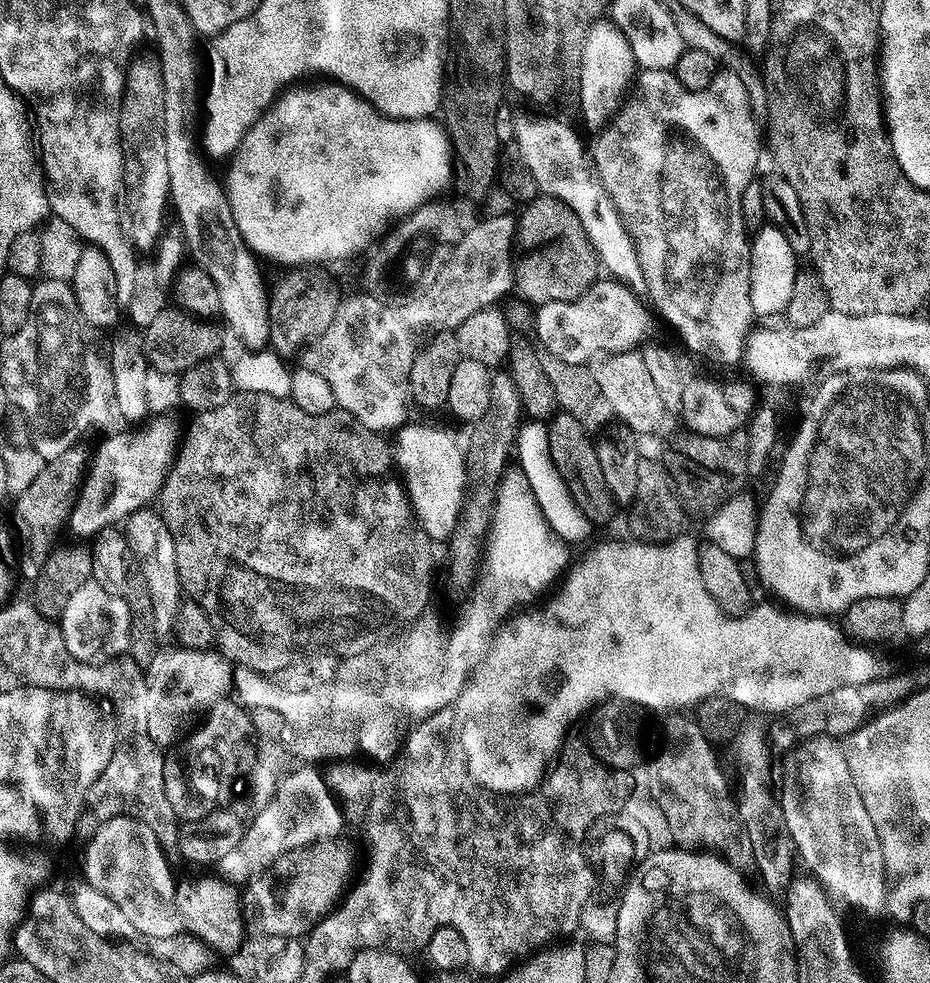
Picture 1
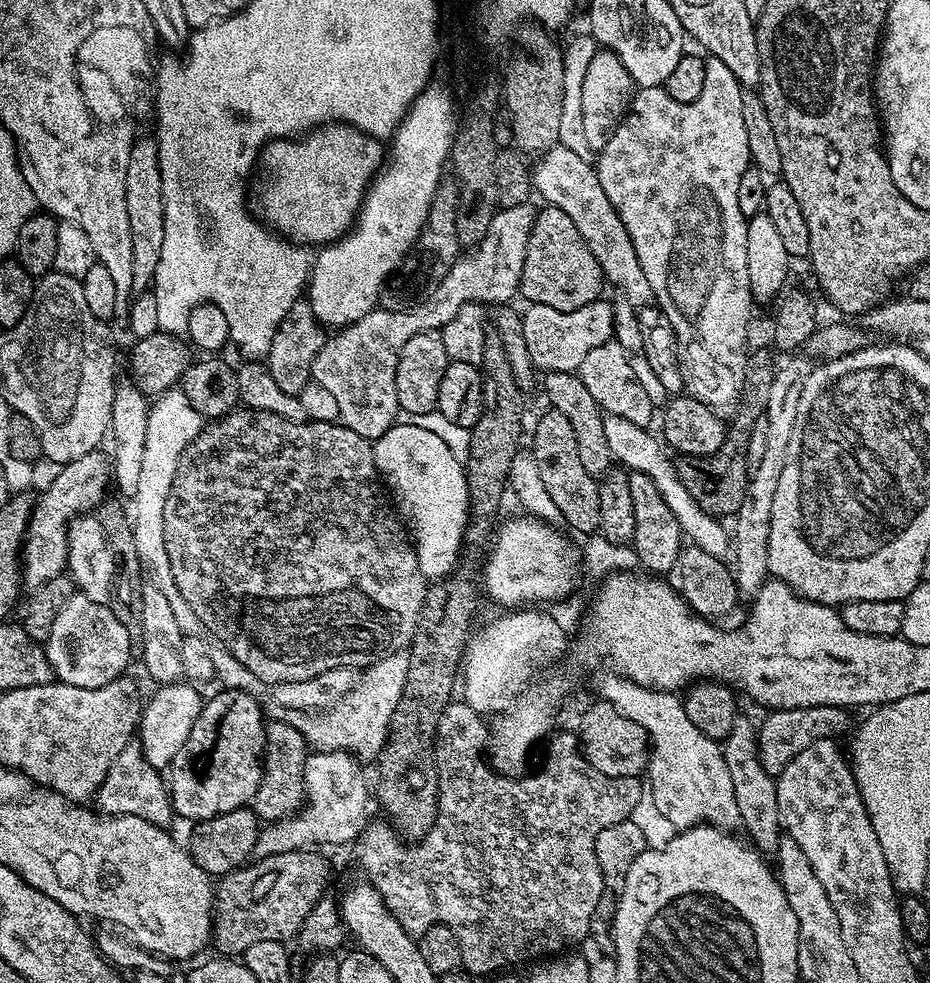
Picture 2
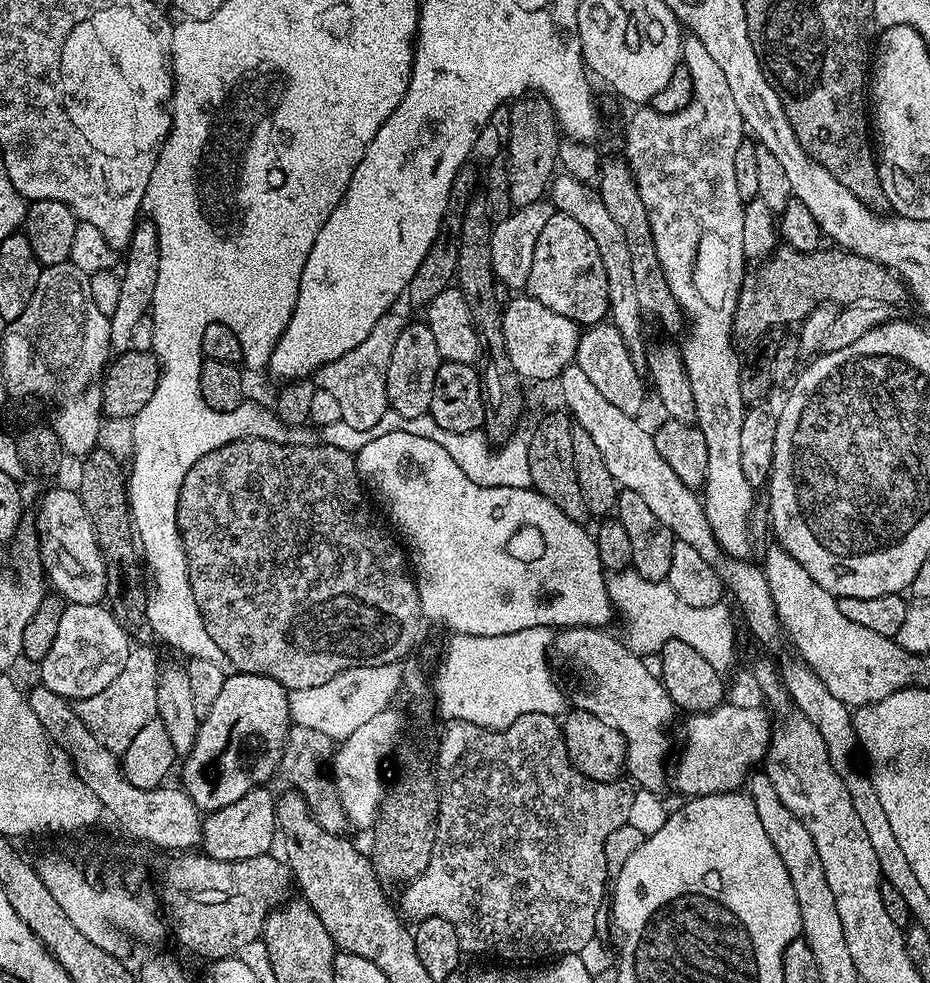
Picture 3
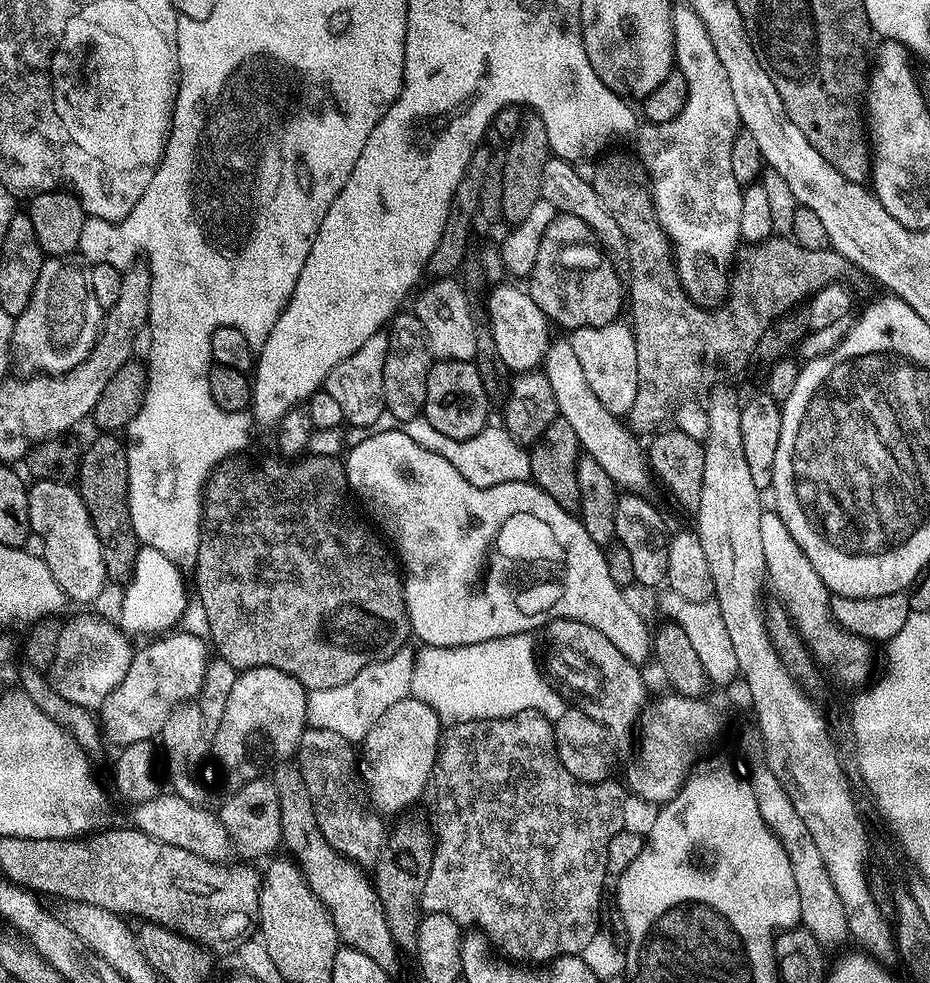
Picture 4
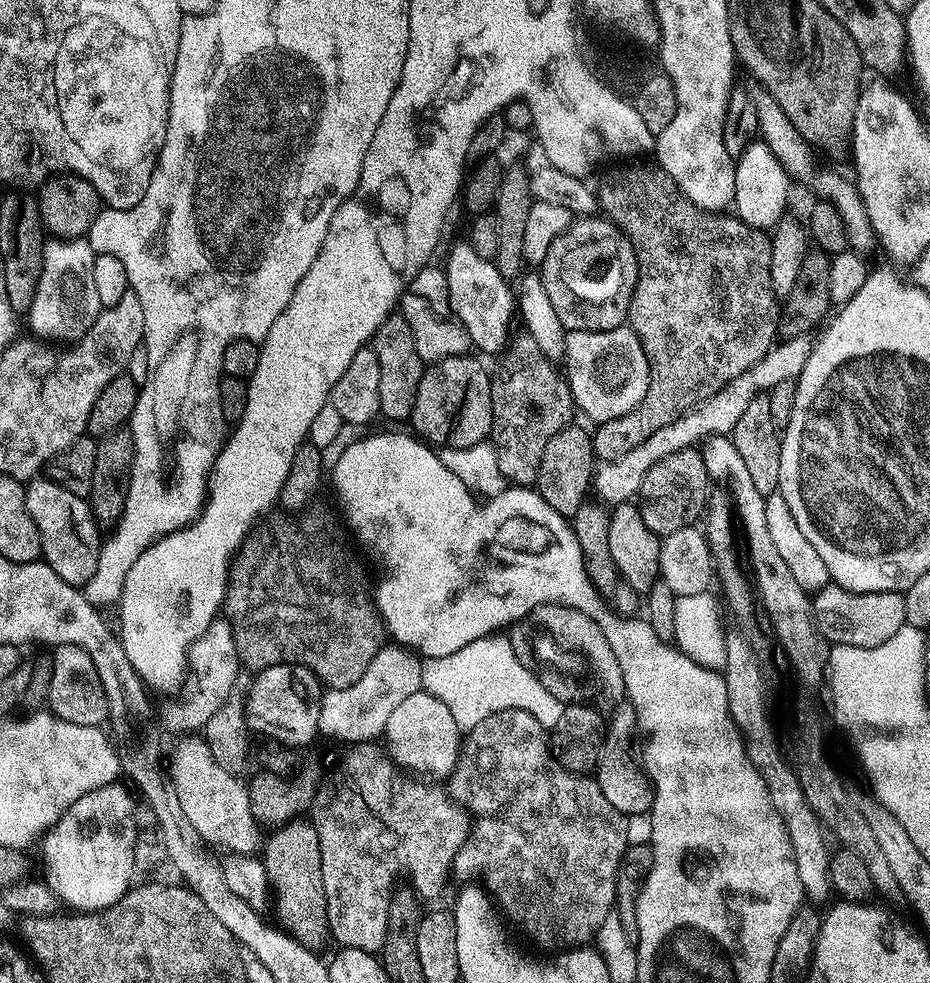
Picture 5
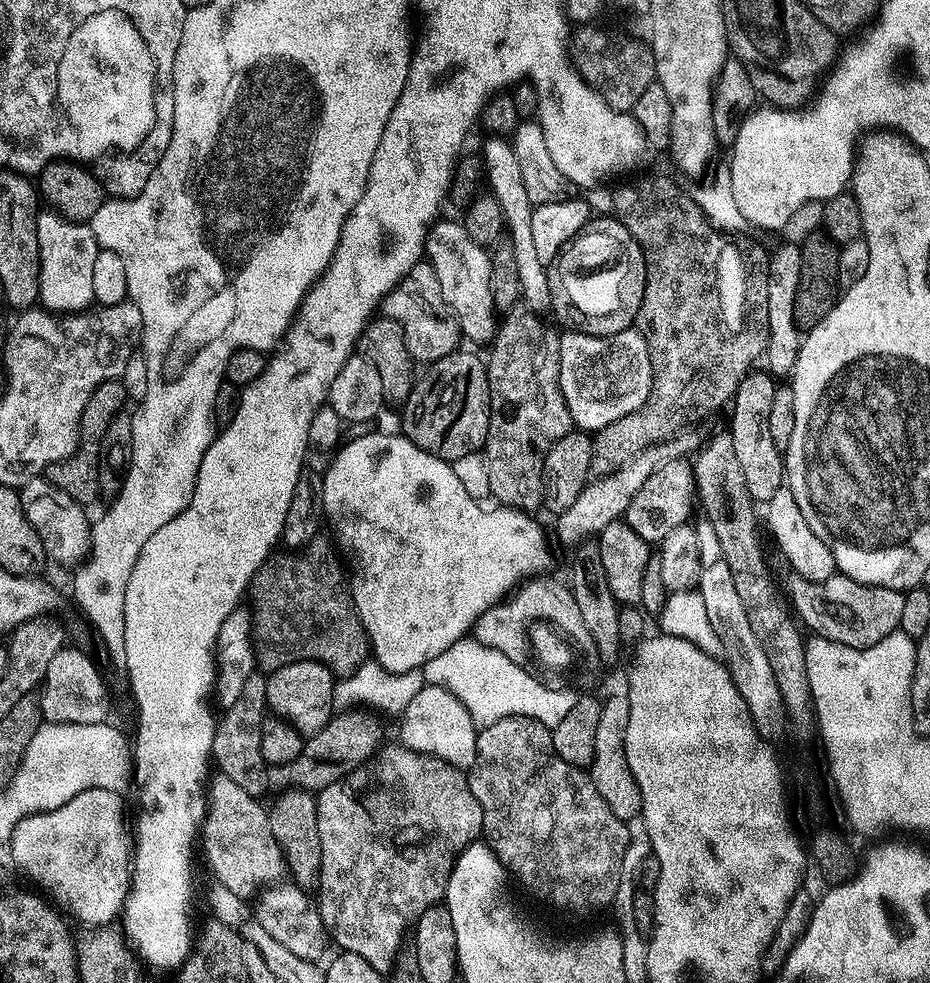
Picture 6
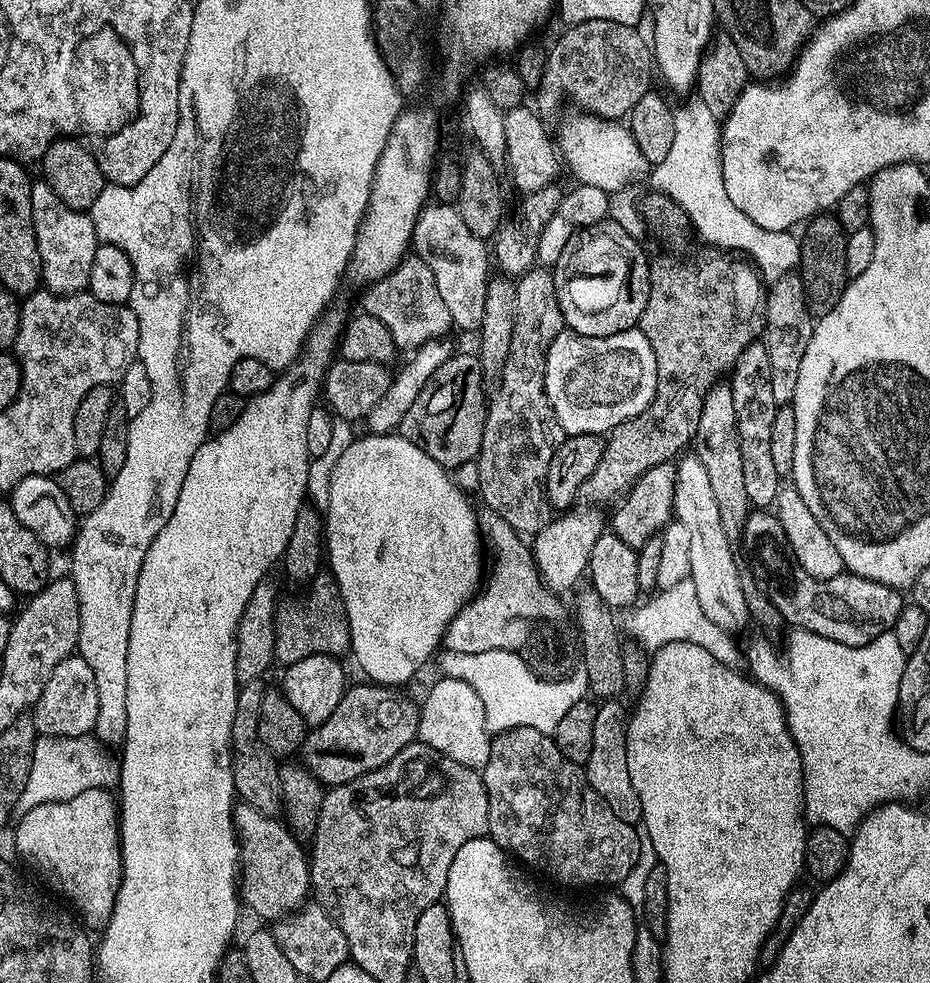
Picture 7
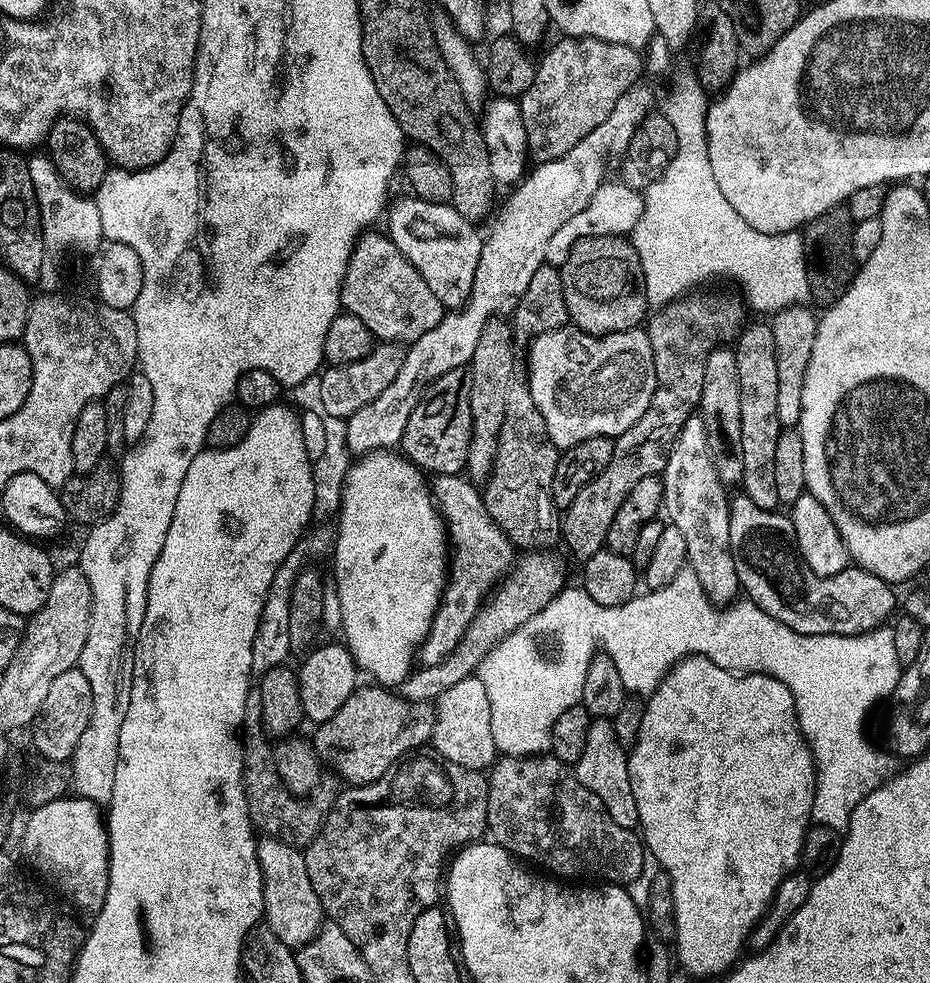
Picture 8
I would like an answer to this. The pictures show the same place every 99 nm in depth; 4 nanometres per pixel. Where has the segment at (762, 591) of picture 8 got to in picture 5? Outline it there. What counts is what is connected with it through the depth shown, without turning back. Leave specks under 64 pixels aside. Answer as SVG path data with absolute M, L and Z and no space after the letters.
M829 582L812 596L812 613L816 629L828 640L829 645L873 648L882 646L891 636L902 630L906 618L906 602L902 592L851 592Z

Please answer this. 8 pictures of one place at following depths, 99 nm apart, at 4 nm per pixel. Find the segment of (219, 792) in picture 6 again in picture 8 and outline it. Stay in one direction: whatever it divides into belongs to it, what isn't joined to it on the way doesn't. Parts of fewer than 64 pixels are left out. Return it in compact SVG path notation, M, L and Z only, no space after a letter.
M265 835L257 839L256 858L264 895L263 923L274 934L278 934L288 948L298 950L316 937L322 923L318 894L314 894L314 886L310 886L310 874L306 874L306 862L301 849Z

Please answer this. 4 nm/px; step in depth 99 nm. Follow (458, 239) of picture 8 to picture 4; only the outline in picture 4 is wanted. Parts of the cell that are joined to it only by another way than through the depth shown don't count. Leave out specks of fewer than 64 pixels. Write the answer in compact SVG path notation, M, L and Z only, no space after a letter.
M500 282L488 296L488 324L490 335L496 347L497 361L513 373L531 372L543 361L550 343L548 328L550 321L543 310L536 305L534 298L523 287Z

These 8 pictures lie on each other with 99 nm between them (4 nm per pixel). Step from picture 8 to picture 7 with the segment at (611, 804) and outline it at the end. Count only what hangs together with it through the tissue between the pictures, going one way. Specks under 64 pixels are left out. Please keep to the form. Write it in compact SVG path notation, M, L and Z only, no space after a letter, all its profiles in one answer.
M608 698L597 707L594 718L594 746L590 750L590 758L586 765L588 784L622 818L622 822L636 826L642 820L642 806L638 798L638 790L634 790L634 782L630 782L630 770L626 766L626 750L628 749L628 730L626 727L626 708L616 698Z

